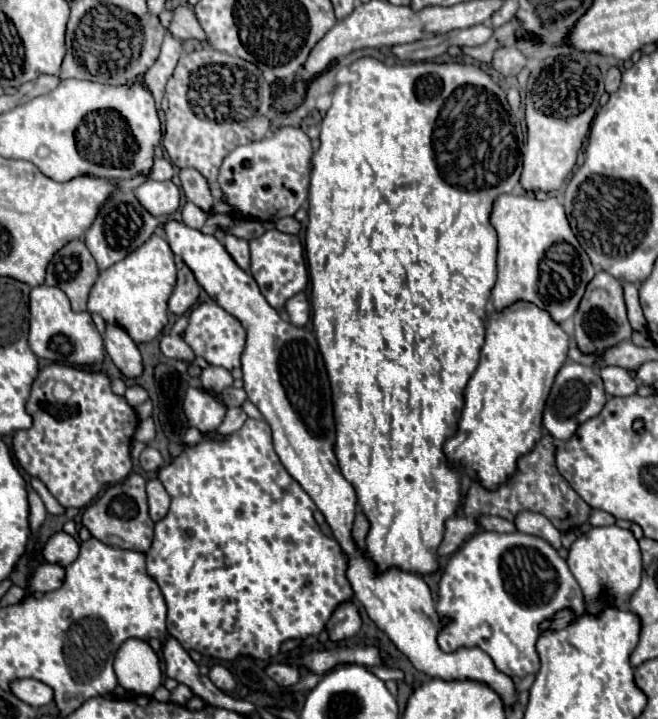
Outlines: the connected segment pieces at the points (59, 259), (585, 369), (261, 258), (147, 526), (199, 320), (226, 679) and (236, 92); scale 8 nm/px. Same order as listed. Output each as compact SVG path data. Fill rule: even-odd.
M73 240L65 248L61 248L47 266L45 284L61 288L75 312L83 312L87 308L87 296L91 286L99 276L97 264L87 250L83 240Z
M567 362L559 370L555 384L551 388L551 394L547 398L547 408L543 412L543 428L547 428L547 432L557 440L569 440L569 436L573 436L573 432L585 420L589 420L601 412L605 402L607 402L607 394L603 390L601 376L597 376L597 372L589 366L583 366L577 362Z
M271 228L263 236L253 238L249 244L251 244L251 274L271 306L283 306L291 296L307 288L309 274L308 268L305 268L304 247L297 236Z
M129 474L123 482L109 486L93 504L89 504L81 516L81 524L91 532L93 538L101 540L111 548L147 552L153 542L155 522L147 512L145 480L139 474Z
M213 300L195 306L189 314L189 326L185 330L185 342L191 346L195 356L205 358L211 366L223 366L227 370L239 368L239 356L245 346L245 330L237 318L217 306Z
M219 664L211 668L209 680L211 680L219 690L223 690L223 692L229 692L229 690L235 688L235 678L233 678L233 674L231 674L225 666L219 666Z
M203 48L179 58L173 76L167 82L169 110L165 114L163 146L177 168L199 170L217 200L223 200L221 188L217 188L217 172L221 160L239 144L263 140L269 130L265 118L271 108L269 82L261 70L237 56Z

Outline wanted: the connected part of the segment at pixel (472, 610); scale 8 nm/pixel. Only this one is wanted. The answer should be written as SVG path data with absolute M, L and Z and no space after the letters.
M481 530L473 534L447 562L445 572L439 582L439 616L447 616L451 622L441 630L439 646L445 652L453 652L461 646L479 646L485 650L495 666L511 676L525 678L527 674L535 674L539 670L537 658L537 638L539 638L539 622L551 618L561 608L573 608L575 612L585 610L583 592L569 572L567 562L555 552L551 544L541 538L513 532L513 534L497 534Z

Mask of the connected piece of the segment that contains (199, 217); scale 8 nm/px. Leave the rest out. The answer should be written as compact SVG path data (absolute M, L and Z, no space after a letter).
M187 202L187 204L183 206L181 216L183 216L183 222L185 222L187 226L193 226L195 230L201 230L203 224L205 224L205 220L207 220L207 214L205 214L201 208L197 208L193 202Z

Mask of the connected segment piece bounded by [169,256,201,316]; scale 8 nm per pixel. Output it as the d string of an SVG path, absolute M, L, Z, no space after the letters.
M179 256L175 258L175 264L177 264L177 286L175 286L173 296L169 298L169 310L177 316L183 316L197 302L201 286L197 284L189 266Z

